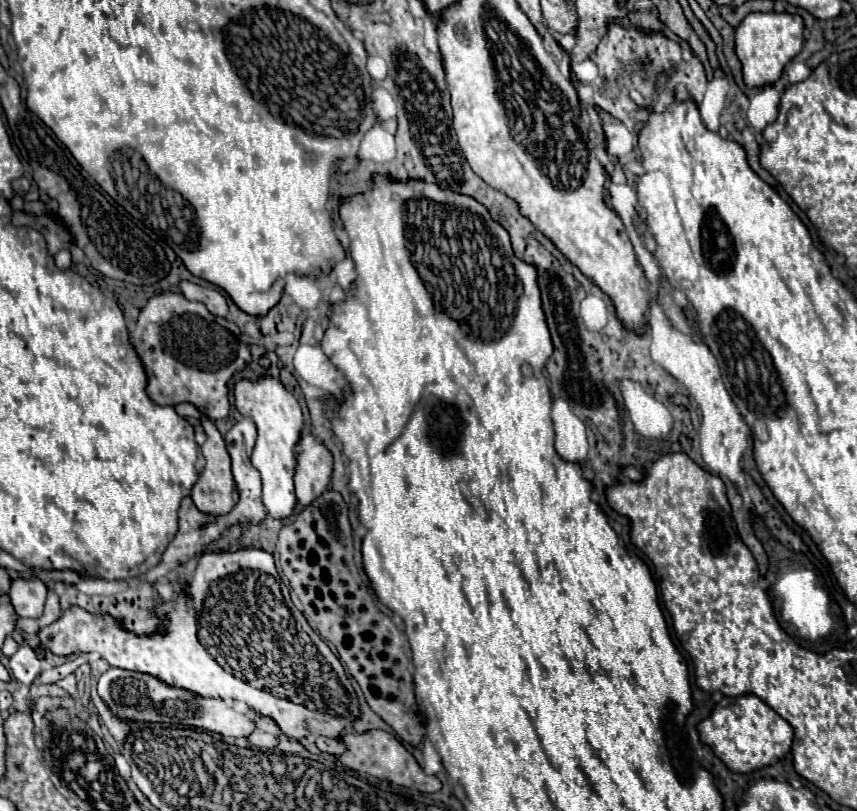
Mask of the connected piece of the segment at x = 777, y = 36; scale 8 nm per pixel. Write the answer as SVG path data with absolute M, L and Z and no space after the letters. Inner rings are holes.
M787 12L750 13L738 27L734 35L734 49L742 63L744 83L748 87L764 87L778 81L784 65L792 61L802 49L802 17Z

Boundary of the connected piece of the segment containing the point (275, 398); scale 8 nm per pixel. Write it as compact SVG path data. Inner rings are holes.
M258 377L258 379L240 379L234 383L234 405L244 417L250 417L258 429L258 439L252 453L252 465L262 475L264 507L272 517L284 519L292 515L296 505L292 475L296 465L294 445L300 439L302 431L300 403L278 379Z

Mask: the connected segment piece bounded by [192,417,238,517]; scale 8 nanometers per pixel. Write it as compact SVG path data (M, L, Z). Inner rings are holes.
M202 417L202 425L204 425L204 431L208 435L206 443L202 445L202 455L206 459L206 469L204 473L200 475L198 483L194 485L192 489L192 501L194 505L204 513L204 515L212 515L212 517L222 517L226 513L232 511L232 507L236 505L238 501L238 491L236 491L236 483L234 483L234 477L232 477L232 469L230 469L230 455L226 451L226 443L224 443L224 437L220 435L220 431L214 427L214 423L206 417Z

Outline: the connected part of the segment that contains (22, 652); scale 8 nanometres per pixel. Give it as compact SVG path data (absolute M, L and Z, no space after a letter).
M20 647L10 657L10 671L24 685L32 685L32 681L42 673L42 665L44 663L40 659L36 659L34 649L30 649L30 647Z

